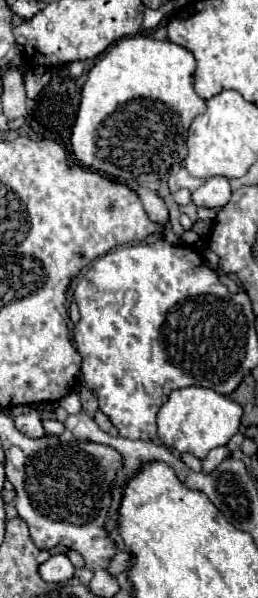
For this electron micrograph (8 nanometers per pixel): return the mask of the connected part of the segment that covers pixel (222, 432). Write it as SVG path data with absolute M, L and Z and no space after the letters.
M186 386L172 390L166 404L158 410L158 436L162 444L174 446L178 452L190 452L196 458L204 458L212 448L228 444L238 432L240 418L242 406L228 396L202 386Z

